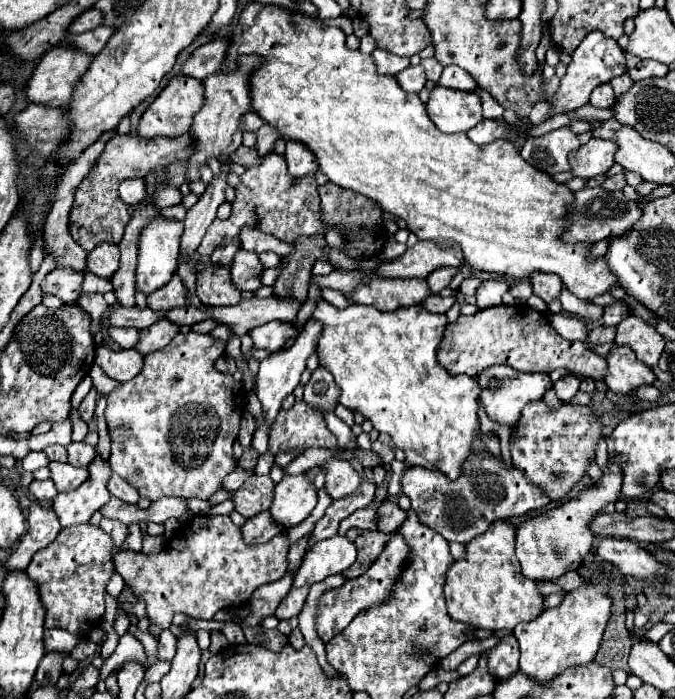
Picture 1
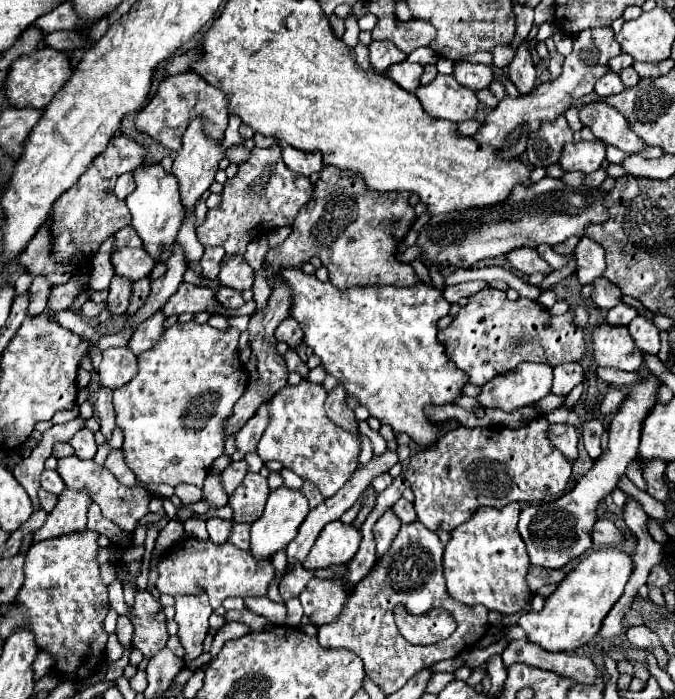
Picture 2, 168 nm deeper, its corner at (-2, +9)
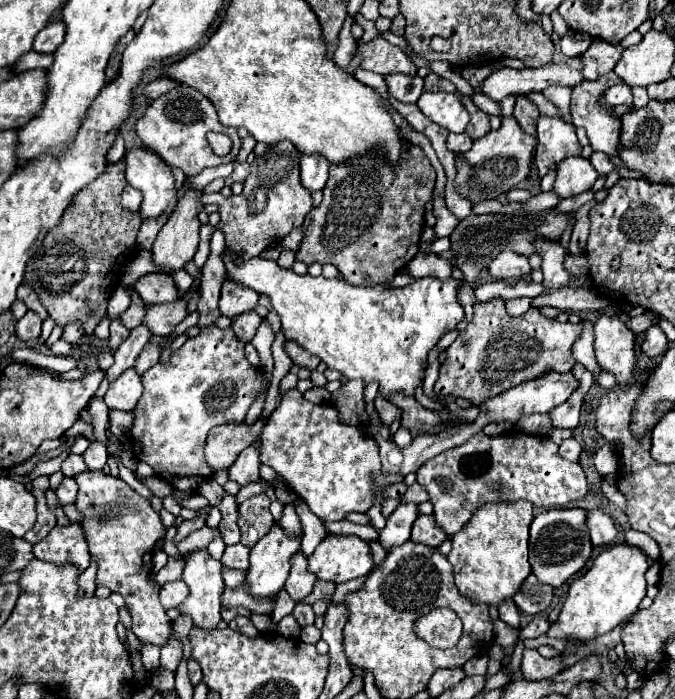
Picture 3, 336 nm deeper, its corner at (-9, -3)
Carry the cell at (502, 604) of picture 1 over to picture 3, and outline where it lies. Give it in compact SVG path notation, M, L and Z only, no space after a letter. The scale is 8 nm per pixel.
M526 500L516 504L482 504L478 512L472 514L470 522L452 538L452 552L448 554L450 564L454 566L454 578L460 594L476 604L498 606L504 600L512 600L514 594L520 590L522 582L530 576L528 564L528 528L534 518L534 506Z

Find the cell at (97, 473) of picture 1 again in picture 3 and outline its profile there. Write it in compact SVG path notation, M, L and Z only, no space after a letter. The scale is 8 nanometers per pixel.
M80 522L54 526L50 534L34 546L34 556L54 564L70 562L80 570L86 570L90 564L90 552L88 540L84 538L84 528L80 528Z

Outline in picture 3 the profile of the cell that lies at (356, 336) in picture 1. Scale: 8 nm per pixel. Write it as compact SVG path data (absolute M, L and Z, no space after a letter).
M226 250L224 262L228 270L228 278L242 282L244 286L266 294L272 300L272 308L280 314L282 320L282 332L286 340L298 342L308 352L320 356L320 360L332 368L338 370L346 380L350 378L362 378L364 384L378 384L378 394L388 400L392 394L406 394L414 396L414 392L420 388L424 380L424 370L428 368L428 352L438 344L438 340L450 332L456 330L458 322L464 318L462 306L456 298L456 290L460 280L438 280L438 278L418 278L410 286L404 288L390 288L390 286L352 286L340 278L326 280L324 276L312 278L310 274L298 276L292 270L282 270L272 260L252 258L250 262L236 266L234 256Z

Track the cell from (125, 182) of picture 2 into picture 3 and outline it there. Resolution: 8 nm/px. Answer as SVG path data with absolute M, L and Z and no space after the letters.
M126 186L122 192L122 206L126 210L138 210L140 202L142 202L142 192L132 188L132 186Z

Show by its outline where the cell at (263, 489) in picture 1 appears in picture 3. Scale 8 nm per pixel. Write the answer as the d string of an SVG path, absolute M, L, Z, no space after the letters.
M258 494L240 504L238 526L242 532L242 544L252 548L252 544L256 544L262 536L268 534L274 524L274 518L270 514L270 502L272 500L266 494Z

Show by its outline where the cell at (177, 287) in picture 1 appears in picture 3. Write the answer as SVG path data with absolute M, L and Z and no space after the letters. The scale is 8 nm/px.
M126 286L126 290L130 292L132 302L130 302L130 308L128 308L124 314L120 314L120 320L124 322L124 326L126 326L128 330L132 330L132 328L136 328L136 326L142 324L144 312L146 312L146 304L144 304L144 300L140 300L140 296L138 296L130 286Z

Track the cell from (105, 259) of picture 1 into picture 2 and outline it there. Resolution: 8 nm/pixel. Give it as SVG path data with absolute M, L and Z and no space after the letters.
M121 248L111 256L115 274L121 274L127 280L147 278L155 266L155 260L143 248Z

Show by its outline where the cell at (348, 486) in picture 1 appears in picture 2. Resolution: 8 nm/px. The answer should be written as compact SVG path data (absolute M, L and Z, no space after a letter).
M301 382L297 386L287 384L281 388L277 396L269 400L269 426L257 444L257 454L261 460L279 460L303 480L313 482L325 498L331 498L357 470L361 440L357 434L339 428L325 416L325 396L325 388L313 382Z

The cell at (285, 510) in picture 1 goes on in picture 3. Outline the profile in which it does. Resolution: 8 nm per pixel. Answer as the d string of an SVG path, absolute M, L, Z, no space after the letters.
M274 524L250 552L250 568L246 574L250 594L276 596L288 578L290 558L296 552L300 552L300 536L290 538L280 524Z

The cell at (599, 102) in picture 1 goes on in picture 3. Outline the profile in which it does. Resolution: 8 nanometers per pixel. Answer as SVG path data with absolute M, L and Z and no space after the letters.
M620 84L620 86L610 86L606 92L604 92L604 102L608 106L618 106L618 104L632 104L632 92L626 84Z

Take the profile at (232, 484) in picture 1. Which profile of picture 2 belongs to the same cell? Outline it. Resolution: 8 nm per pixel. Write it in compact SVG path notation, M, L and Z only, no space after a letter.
M211 470L203 484L203 502L207 502L213 508L223 508L227 504L227 494L223 492L223 486L219 482L219 472Z

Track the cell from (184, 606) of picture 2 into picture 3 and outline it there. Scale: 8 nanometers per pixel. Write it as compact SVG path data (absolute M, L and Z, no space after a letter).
M206 550L192 552L184 558L186 568L182 580L190 588L190 596L178 606L182 616L190 616L194 628L214 630L220 618L220 594L224 580L220 574L222 562L214 560Z

